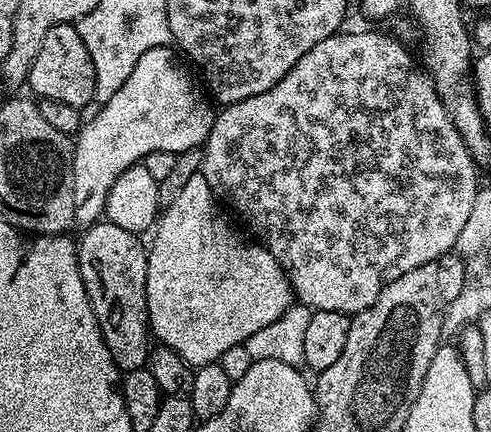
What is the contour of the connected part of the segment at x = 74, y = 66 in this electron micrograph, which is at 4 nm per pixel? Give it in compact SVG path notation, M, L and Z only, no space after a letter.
M61 23L44 33L40 51L36 53L30 66L28 87L35 91L33 94L38 99L62 101L64 105L79 109L86 109L90 98L95 98L94 66L75 24Z

